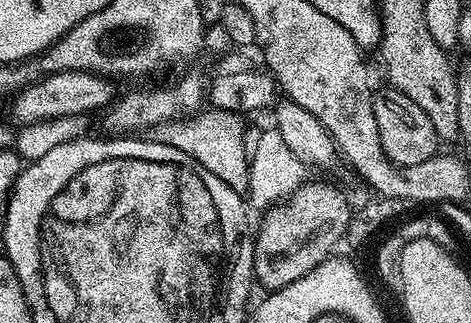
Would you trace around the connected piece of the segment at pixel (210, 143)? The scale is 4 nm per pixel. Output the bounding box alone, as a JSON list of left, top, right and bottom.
[154,111,250,193]

